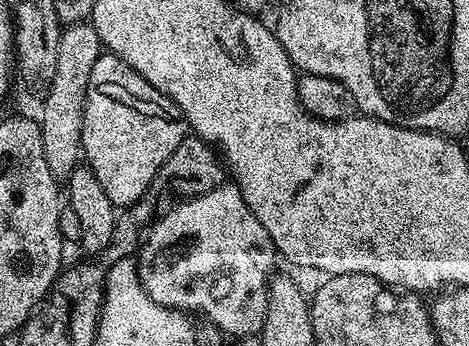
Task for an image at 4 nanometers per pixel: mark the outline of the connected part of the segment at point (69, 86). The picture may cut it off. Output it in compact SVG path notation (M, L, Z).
M91 22L67 25L60 33L58 42L58 67L54 69L54 82L50 82L50 90L43 93L44 105L40 108L38 119L42 130L42 146L46 154L46 166L50 166L50 174L54 174L57 182L67 181L68 175L77 168L82 160L82 118L86 106L86 90L90 86L90 70L94 70L94 62L102 54L102 45Z

